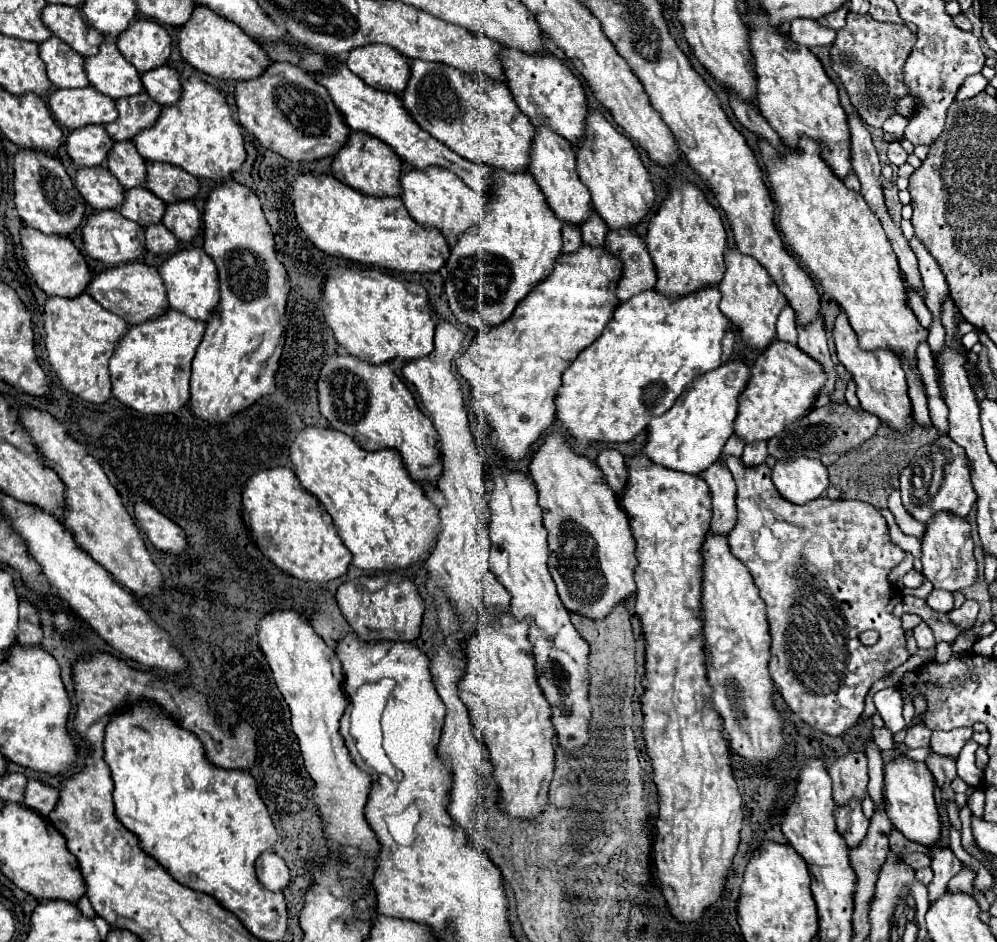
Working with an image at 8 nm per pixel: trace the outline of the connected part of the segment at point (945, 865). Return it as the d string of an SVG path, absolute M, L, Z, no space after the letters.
M938 844L932 846L930 850L934 852L932 862L930 862L930 868L934 872L934 878L928 884L928 900L932 904L932 902L936 902L938 898L944 896L948 880L962 870L962 862L954 856L952 850L940 850Z

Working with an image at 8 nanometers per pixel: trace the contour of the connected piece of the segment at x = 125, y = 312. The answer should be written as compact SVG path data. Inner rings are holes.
M130 262L130 264L122 264L122 266L108 268L108 270L100 272L98 276L92 278L92 282L88 286L88 294L92 298L96 298L96 302L102 304L108 312L124 318L130 326L144 324L152 318L158 318L168 308L166 288L162 284L160 272L152 266L142 264L142 262ZM142 268L146 268L146 272Z

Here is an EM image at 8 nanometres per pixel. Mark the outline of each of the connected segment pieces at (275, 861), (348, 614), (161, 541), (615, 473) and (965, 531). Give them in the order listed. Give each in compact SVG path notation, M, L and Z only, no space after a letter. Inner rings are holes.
M264 852L258 856L256 876L260 884L272 892L282 892L290 882L290 870L276 852Z
M388 572L380 576L362 576L358 580L346 582L336 594L342 616L350 624L362 642L394 640L394 642L414 642L420 636L420 622L424 612L424 600L420 598L412 580L400 572Z
M136 504L136 518L140 522L140 528L148 536L148 540L158 548L166 552L182 552L184 550L184 532L176 528L172 520L156 512L154 508L148 508L148 504Z
M602 446L596 464L602 470L608 486L616 492L616 496L620 496L628 480L628 470L626 470L622 454L610 446Z
M940 512L940 516L936 516L932 524L928 524L926 534L922 538L922 564L926 580L930 580L934 588L942 588L948 592L972 586L978 580L978 568L972 550L974 544L970 538L970 524L964 518L946 516L946 512Z

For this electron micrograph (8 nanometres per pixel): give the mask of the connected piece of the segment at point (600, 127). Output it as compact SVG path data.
M590 110L588 112L588 118L586 118L586 140L576 148L576 166L578 166L580 182L590 190L594 210L600 214L600 218L606 222L606 226L610 230L632 228L632 226L640 224L644 220L644 216L650 212L650 208L654 206L654 198L656 198L654 186L650 182L650 174L644 168L636 148L632 146L632 142L624 134L620 134L610 122L606 122L606 118L598 110Z

